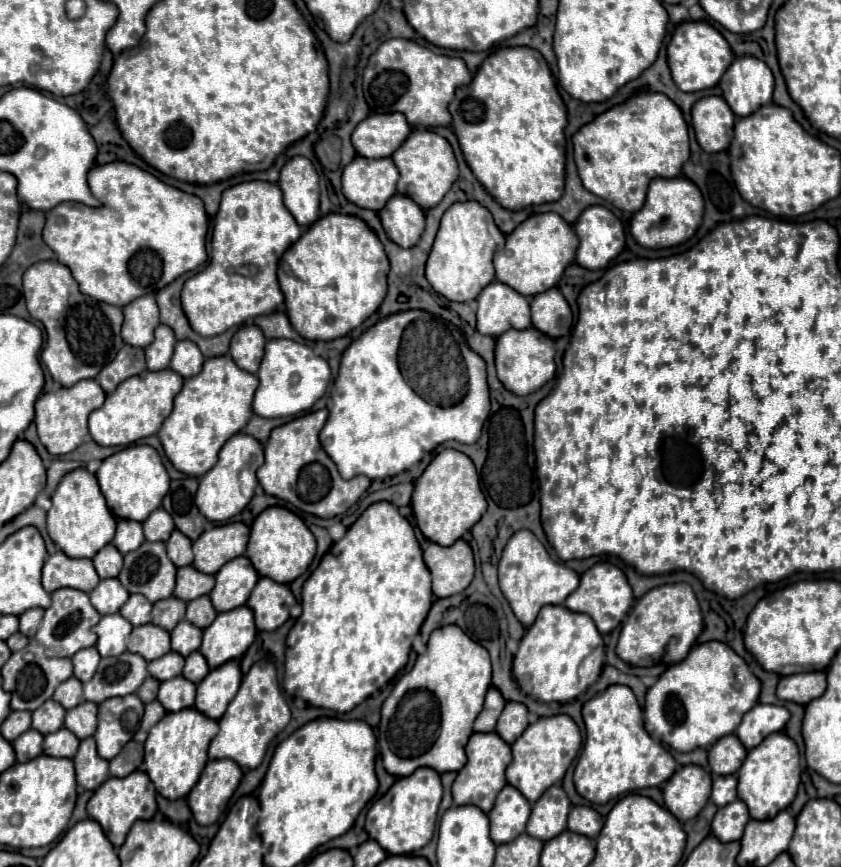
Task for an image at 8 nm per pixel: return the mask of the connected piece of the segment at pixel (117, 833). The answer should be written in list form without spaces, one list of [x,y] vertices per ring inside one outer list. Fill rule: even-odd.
[[[136,770],[126,778],[108,778],[100,788],[94,790],[90,802],[88,802],[88,814],[92,820],[96,820],[108,840],[114,848],[120,848],[126,840],[128,830],[136,820],[152,820],[156,814],[156,790],[154,784],[150,784],[150,778]]]

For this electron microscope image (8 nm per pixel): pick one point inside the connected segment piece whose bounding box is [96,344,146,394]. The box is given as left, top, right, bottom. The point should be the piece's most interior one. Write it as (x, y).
(130, 361)

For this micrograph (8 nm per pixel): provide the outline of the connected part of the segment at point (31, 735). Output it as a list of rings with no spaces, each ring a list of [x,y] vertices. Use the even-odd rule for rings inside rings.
[[[32,728],[26,730],[22,736],[18,736],[18,740],[12,742],[14,752],[16,752],[16,762],[34,760],[34,756],[40,756],[42,754],[42,740],[44,740],[44,736],[40,732],[34,732]]]

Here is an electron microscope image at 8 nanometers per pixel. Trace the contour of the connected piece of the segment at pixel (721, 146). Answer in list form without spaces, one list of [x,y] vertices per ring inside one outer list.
[[[706,96],[692,106],[692,126],[704,152],[722,152],[734,136],[734,112],[720,96]]]

